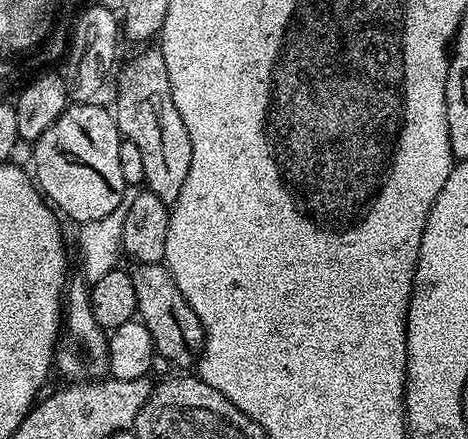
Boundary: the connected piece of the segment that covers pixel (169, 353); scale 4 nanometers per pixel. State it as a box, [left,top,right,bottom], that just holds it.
[130,264,203,369]

